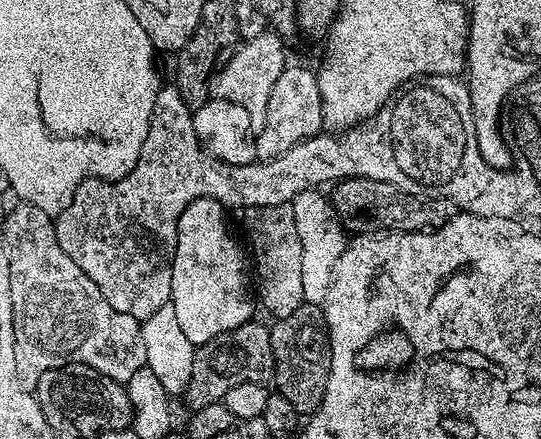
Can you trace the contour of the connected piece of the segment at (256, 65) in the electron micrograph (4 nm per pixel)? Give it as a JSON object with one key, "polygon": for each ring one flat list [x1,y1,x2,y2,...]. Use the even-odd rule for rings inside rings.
{"polygon":[[266,30,255,38,245,40,234,51,233,56,226,64,217,69,211,92,218,100,230,100,249,111,254,121,264,120,267,114,267,98,271,98,271,90,278,80,279,74,287,67,285,48,280,36,272,30]]}

